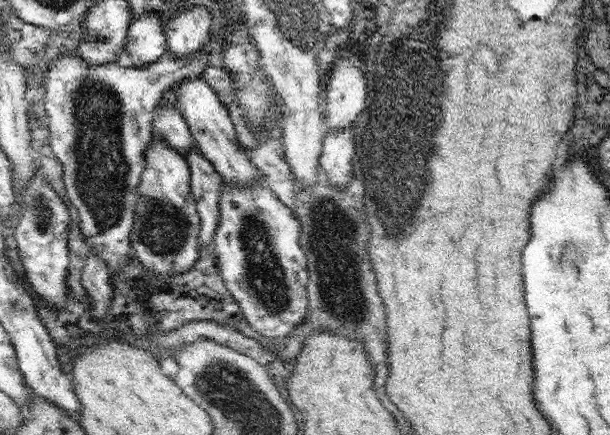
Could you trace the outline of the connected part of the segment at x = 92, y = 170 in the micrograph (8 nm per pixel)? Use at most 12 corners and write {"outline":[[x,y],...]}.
{"outline":[[208,47],[148,67],[52,61],[49,146],[110,275],[130,235],[156,105]]}

